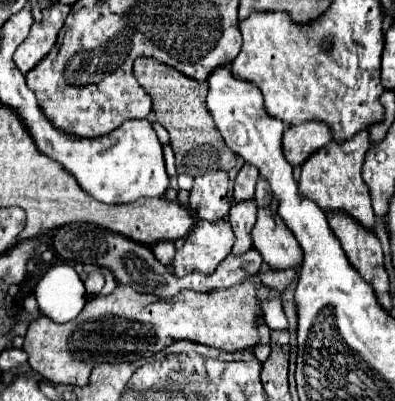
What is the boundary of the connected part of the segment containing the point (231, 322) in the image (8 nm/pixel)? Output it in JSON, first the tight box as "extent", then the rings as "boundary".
{"extent":[24,275,262,385],"boundary":[[[260,275],[238,287],[210,293],[182,289],[174,297],[138,293],[132,287],[118,285],[106,297],[88,299],[82,315],[70,323],[58,325],[44,317],[32,321],[24,337],[24,351],[28,353],[30,367],[48,381],[86,385],[90,371],[98,363],[136,361],[144,355],[152,357],[176,339],[190,339],[226,351],[254,347],[258,343],[256,315],[262,313],[256,301],[258,287]]]}

